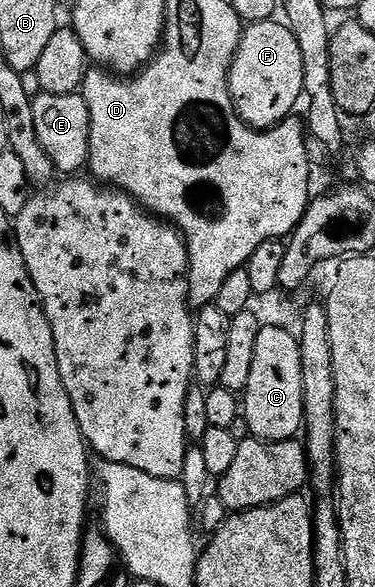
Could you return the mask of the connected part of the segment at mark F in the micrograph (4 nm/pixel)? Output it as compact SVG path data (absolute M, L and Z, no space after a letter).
M274 19L249 25L242 32L233 66L229 69L229 93L233 96L233 106L237 109L238 115L253 129L271 129L294 112L293 108L296 107L297 100L302 100L304 92L303 55L288 24Z

